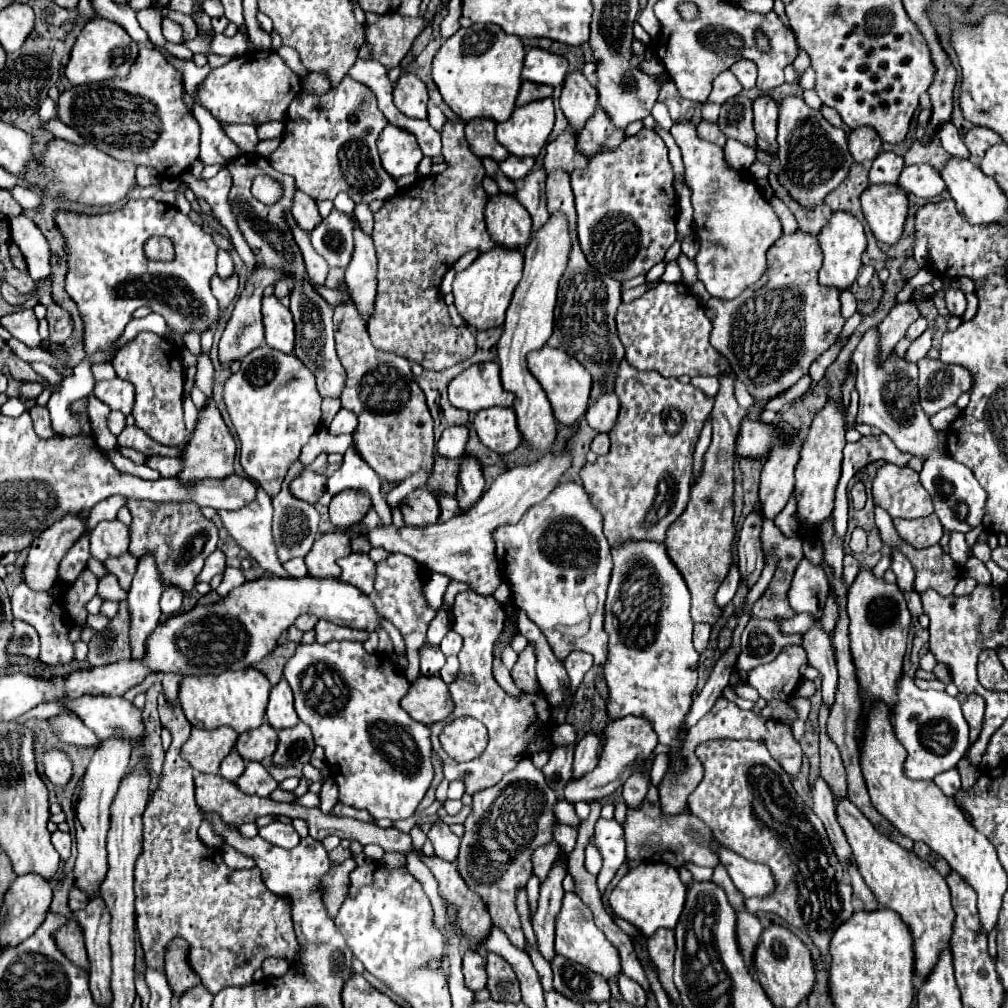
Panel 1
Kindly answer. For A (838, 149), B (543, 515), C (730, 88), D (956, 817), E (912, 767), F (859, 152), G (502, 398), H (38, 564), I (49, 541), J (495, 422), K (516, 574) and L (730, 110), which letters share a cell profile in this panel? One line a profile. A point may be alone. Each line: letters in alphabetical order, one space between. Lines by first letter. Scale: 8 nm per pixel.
A
B K
C
D
E
F
G
H I
J
L

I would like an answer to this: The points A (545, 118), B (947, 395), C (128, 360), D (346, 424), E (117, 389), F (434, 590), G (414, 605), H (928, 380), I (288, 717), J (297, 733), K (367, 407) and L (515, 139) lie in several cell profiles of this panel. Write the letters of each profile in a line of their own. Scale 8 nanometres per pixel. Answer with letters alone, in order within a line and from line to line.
A L
B H
C
D
E
F
G
I
J
K

